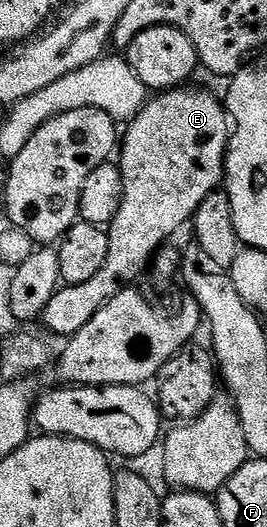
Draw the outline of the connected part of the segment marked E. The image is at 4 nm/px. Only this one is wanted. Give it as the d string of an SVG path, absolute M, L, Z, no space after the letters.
M183 85L180 87L171 87L169 91L155 94L153 97L147 98L146 103L139 109L138 115L134 119L129 120L130 127L120 139L120 155L122 151L122 159L120 158L120 166L122 168L122 180L124 181L124 197L120 201L120 213L116 213L116 217L108 225L108 261L104 261L104 269L100 269L100 273L96 273L96 277L92 277L89 281L84 281L80 285L62 285L52 297L52 301L48 301L48 305L42 310L41 322L46 322L46 327L54 335L62 335L61 337L69 337L75 335L80 329L84 329L84 325L88 325L88 321L92 321L92 317L96 317L96 313L100 313L100 309L112 297L116 297L116 293L127 290L142 275L142 270L147 270L148 264L151 262L152 256L157 252L158 248L163 246L182 226L189 224L194 218L196 209L200 205L200 201L204 201L204 197L208 197L208 193L219 190L224 183L224 160L226 157L226 145L230 141L230 133L232 124L226 114L226 109L221 98L218 99L210 91L201 91L195 85Z

